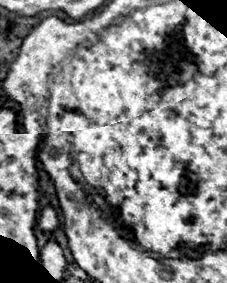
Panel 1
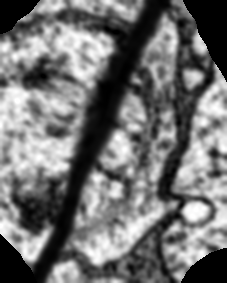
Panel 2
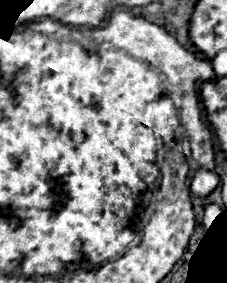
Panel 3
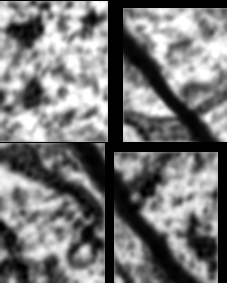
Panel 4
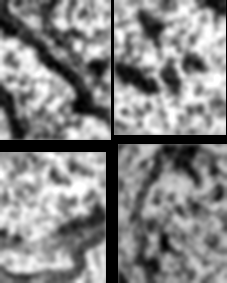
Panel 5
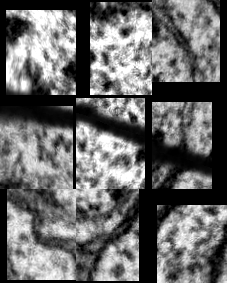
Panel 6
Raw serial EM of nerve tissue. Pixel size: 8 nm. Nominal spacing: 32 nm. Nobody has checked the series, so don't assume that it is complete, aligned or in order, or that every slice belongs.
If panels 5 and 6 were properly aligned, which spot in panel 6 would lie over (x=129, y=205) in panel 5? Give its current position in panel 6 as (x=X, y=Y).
(x=202, y=71)

